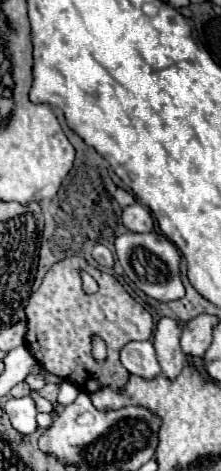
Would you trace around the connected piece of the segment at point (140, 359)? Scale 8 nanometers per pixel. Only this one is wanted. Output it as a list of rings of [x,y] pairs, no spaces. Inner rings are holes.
[[[151,340],[129,342],[121,350],[121,364],[131,374],[137,374],[137,376],[143,376],[143,378],[153,378],[161,372],[159,362],[155,358],[155,346],[153,346]]]

